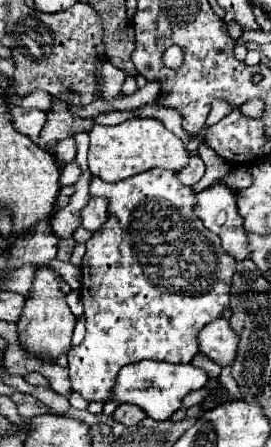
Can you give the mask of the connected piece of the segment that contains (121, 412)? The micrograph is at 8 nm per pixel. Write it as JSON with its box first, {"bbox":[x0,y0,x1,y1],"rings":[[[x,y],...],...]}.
{"bbox":[113,403,147,425],"rings":[[[125,403],[125,405],[119,405],[119,407],[117,407],[117,411],[113,413],[113,417],[115,417],[119,423],[123,423],[123,425],[137,425],[137,423],[139,423],[143,417],[147,417],[147,415],[145,415],[145,411],[139,409],[137,405]]]}

